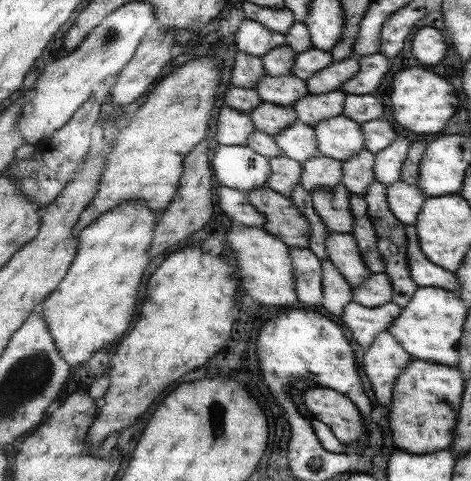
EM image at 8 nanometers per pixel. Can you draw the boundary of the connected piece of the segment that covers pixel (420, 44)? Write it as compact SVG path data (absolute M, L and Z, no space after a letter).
M421 27L412 36L411 52L414 58L422 65L428 65L430 68L440 64L449 45L444 41L445 35L440 33L434 27Z

